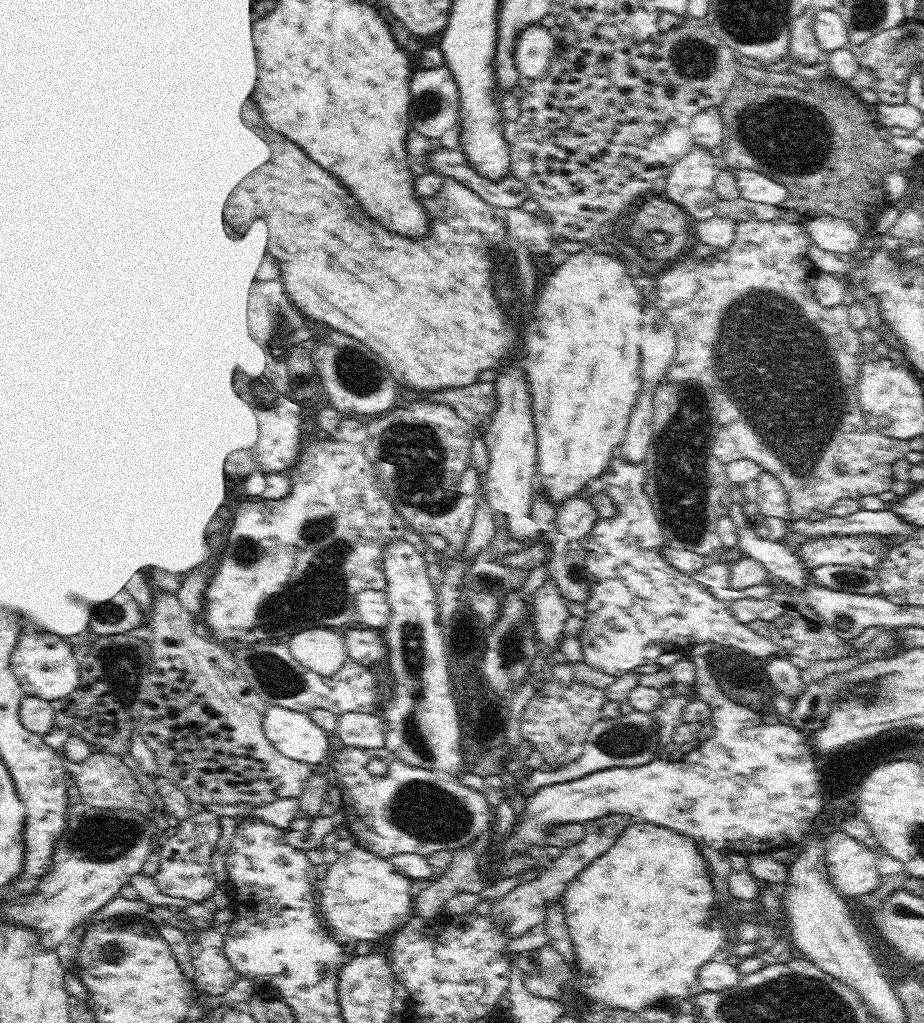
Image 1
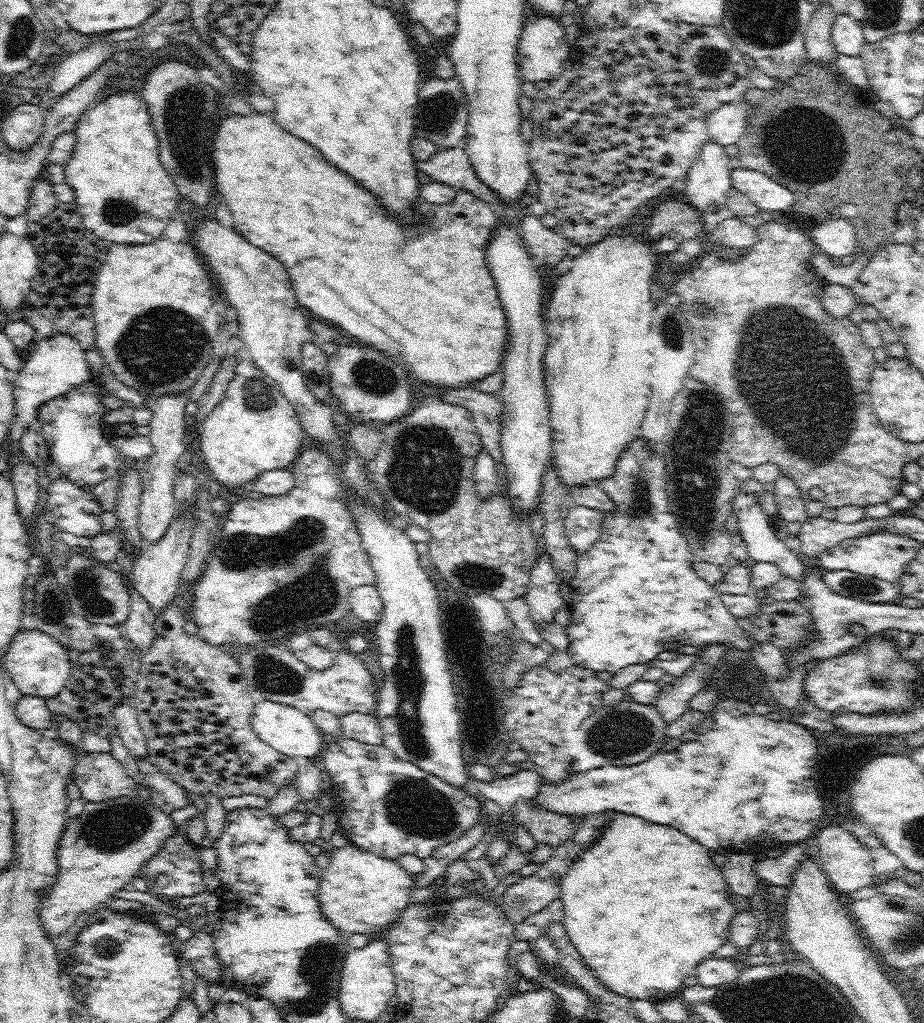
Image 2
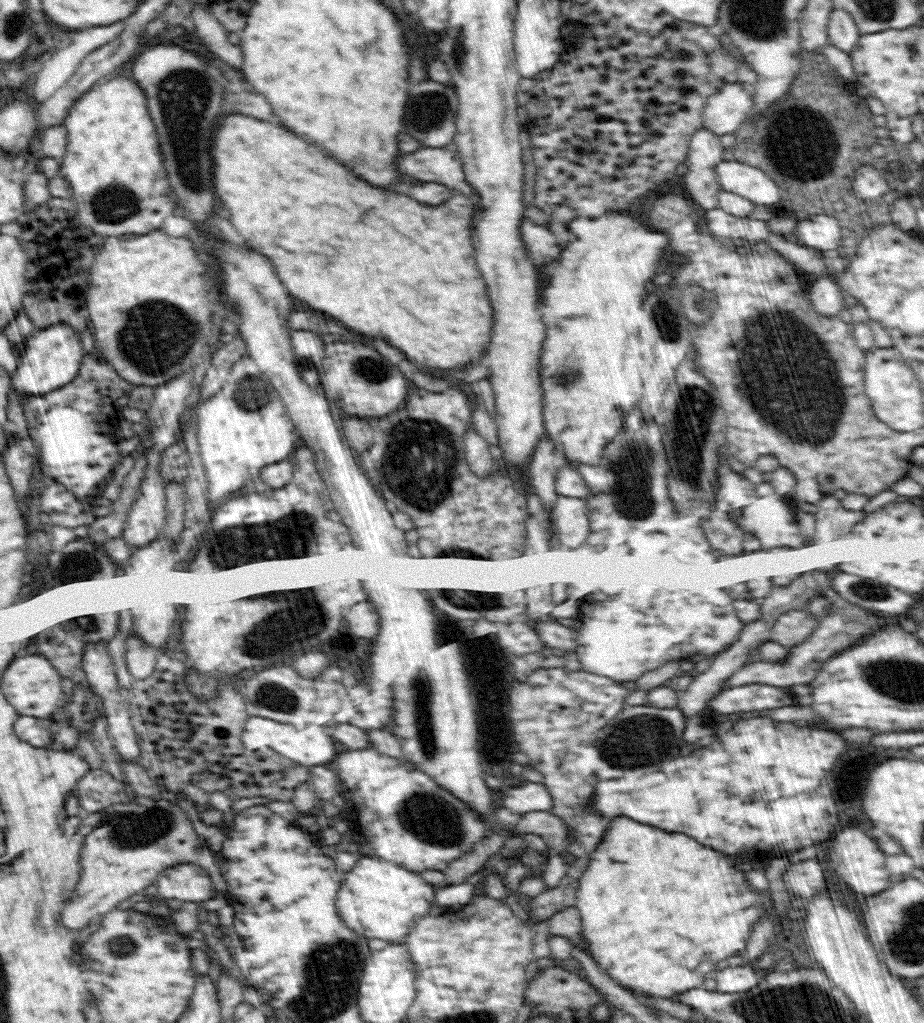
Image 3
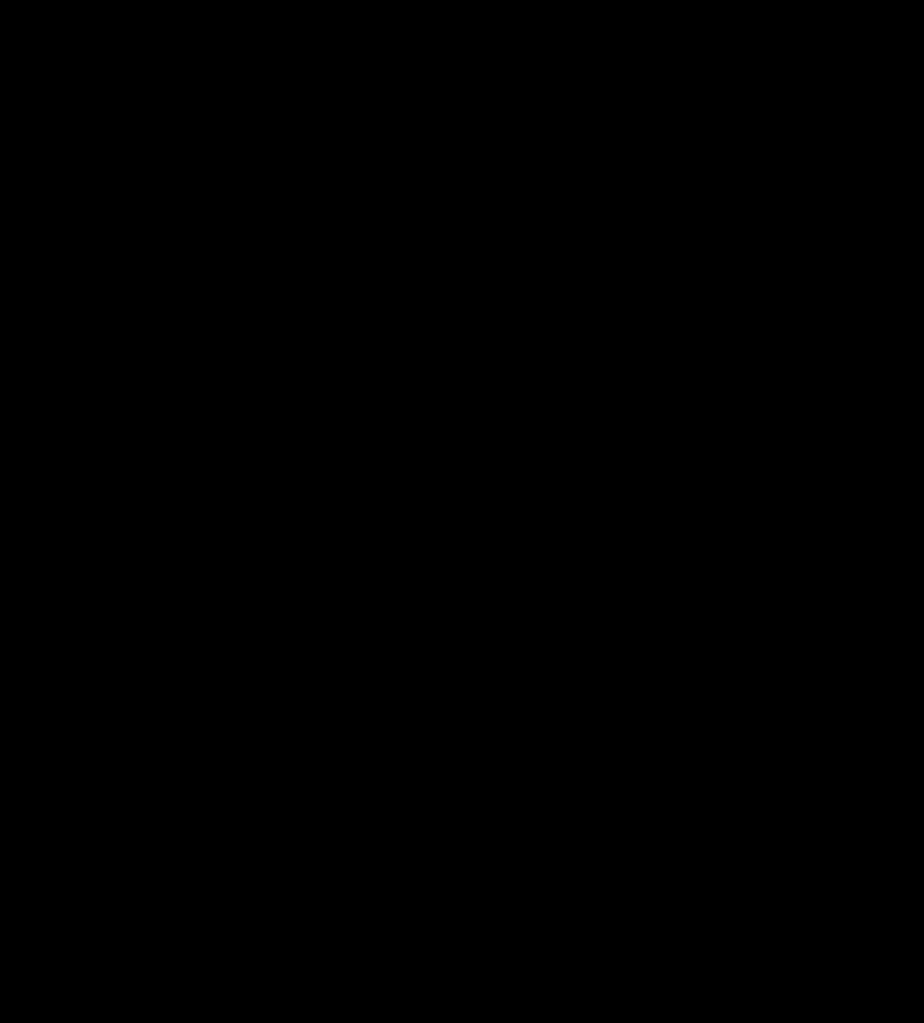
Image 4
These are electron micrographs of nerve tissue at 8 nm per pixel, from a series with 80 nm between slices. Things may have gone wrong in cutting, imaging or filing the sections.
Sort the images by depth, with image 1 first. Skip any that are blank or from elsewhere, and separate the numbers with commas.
1, 2, 3

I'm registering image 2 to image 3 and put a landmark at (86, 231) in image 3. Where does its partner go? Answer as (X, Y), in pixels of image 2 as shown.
(97, 235)

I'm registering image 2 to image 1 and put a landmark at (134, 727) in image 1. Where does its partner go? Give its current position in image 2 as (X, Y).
(124, 722)

